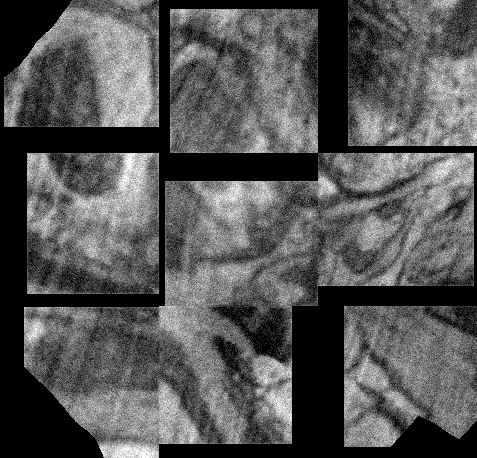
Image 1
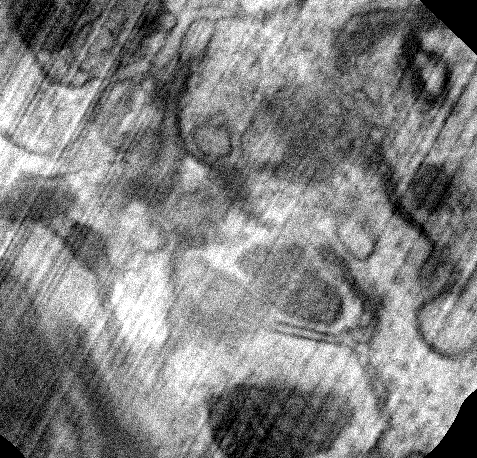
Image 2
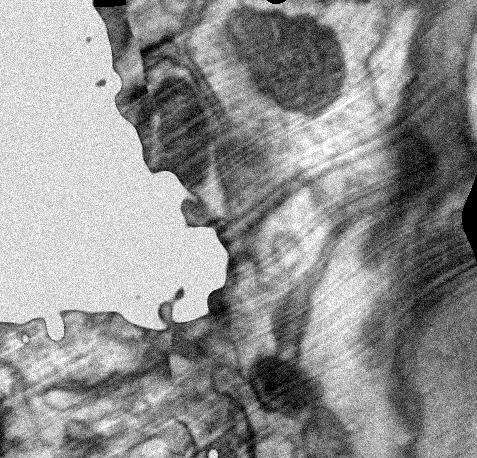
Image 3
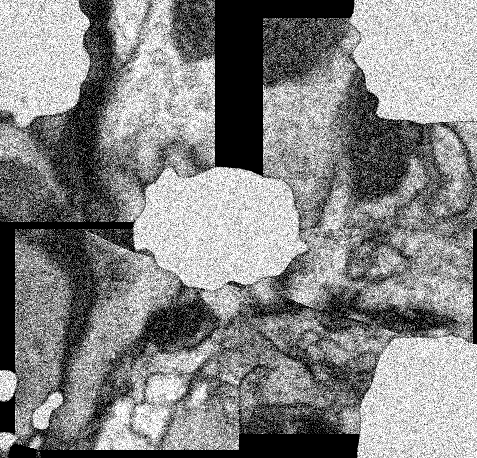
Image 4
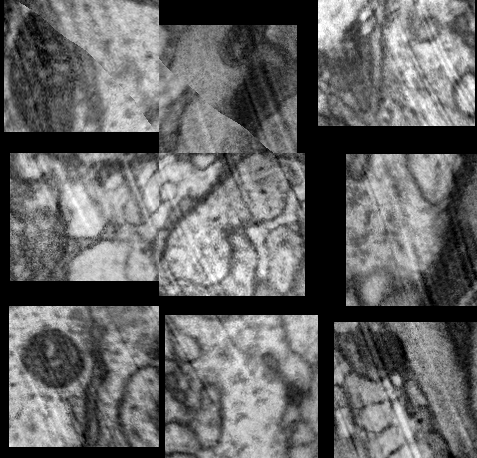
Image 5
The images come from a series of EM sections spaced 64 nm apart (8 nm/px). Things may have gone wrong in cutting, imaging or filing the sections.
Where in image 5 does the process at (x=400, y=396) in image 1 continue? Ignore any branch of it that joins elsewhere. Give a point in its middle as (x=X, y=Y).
(x=380, y=448)

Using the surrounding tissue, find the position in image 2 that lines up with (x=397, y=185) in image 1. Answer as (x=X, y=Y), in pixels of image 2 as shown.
(x=184, y=89)

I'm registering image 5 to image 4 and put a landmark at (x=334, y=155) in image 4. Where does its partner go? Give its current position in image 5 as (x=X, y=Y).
(x=97, y=85)

